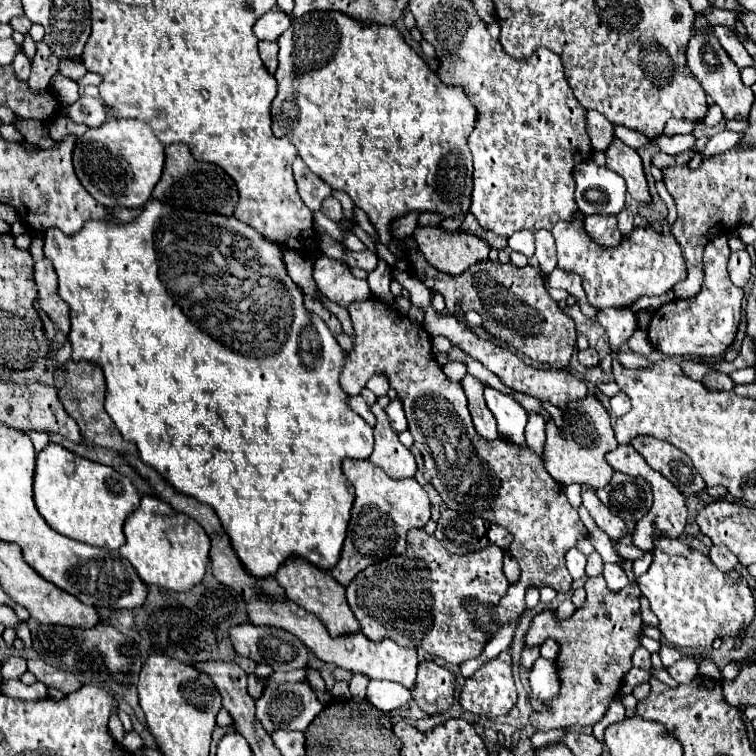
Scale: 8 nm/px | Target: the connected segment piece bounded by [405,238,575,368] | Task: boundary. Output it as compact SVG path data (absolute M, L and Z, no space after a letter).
M407 238L405 242L409 246L409 272L415 274L431 292L443 294L449 314L465 316L469 310L475 310L483 316L483 328L491 336L507 342L511 348L519 350L531 360L549 364L553 368L563 368L569 364L575 346L575 324L547 294L543 280L533 266L527 264L525 268L517 268L513 264L487 260L471 266L467 272L455 278L431 268L431 264L417 250L413 238Z

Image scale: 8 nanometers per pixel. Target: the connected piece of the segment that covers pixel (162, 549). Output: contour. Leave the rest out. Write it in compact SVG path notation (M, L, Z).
M143 496L139 508L125 520L125 546L119 550L145 584L185 592L201 582L209 562L209 536L197 520L173 510L167 502Z

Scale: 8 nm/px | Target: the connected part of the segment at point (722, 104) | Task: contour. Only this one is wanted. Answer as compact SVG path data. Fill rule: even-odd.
M703 16L695 18L695 36L689 42L687 48L687 66L691 70L691 74L699 80L699 84L703 86L705 94L713 98L713 102L723 110L725 120L747 120L755 94L749 86L745 86L741 82L739 76L739 68L733 64L733 60L729 60L727 52L721 48L721 44L717 40L713 40L713 36L709 32L703 32L709 26L709 22Z

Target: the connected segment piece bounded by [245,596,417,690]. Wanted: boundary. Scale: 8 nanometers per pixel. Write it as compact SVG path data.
M259 596L253 600L245 600L245 604L247 604L249 620L253 624L275 626L275 628L283 628L283 630L291 632L323 662L335 664L335 666L349 670L353 674L363 674L367 680L393 680L393 682L403 684L409 690L415 684L415 672L417 672L415 648L403 648L389 638L385 638L381 642L371 642L361 632L357 632L353 636L333 638L327 634L321 620L317 620L313 614L305 612L301 606L293 604L291 600L277 600L277 598L269 598L269 596Z

